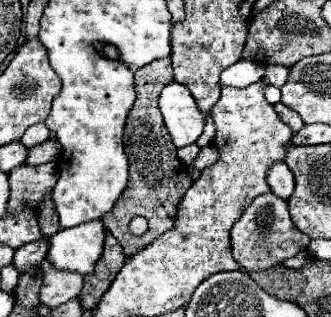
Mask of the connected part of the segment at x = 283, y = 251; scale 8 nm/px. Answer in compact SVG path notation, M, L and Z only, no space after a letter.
M266 192L254 198L252 204L242 212L240 220L232 226L232 254L234 254L234 260L246 272L278 266L282 264L284 258L290 258L306 250L308 244L310 244L310 238L304 232L300 232L290 220L288 202L278 198L272 192Z

